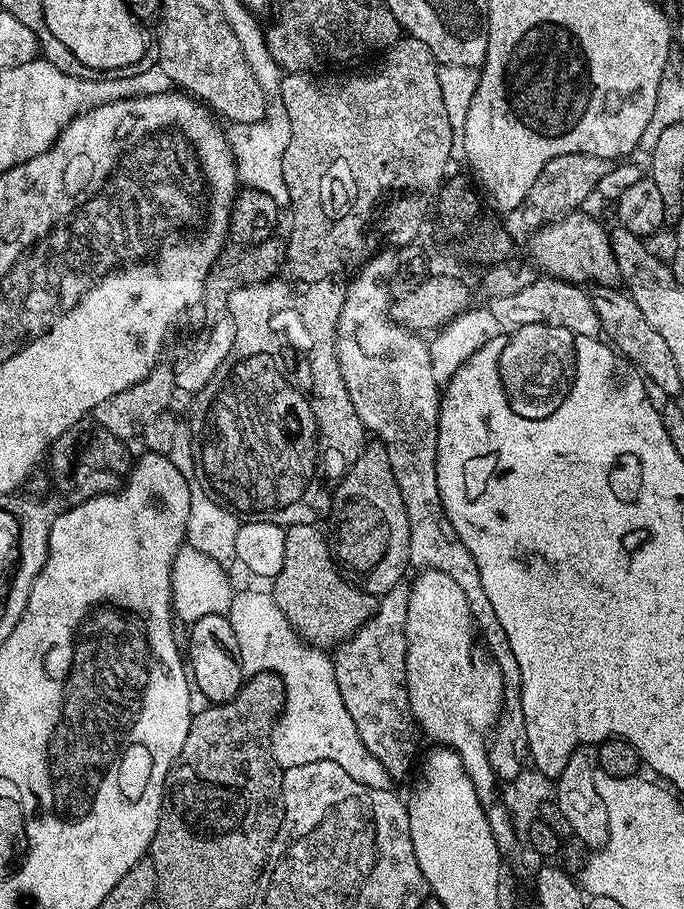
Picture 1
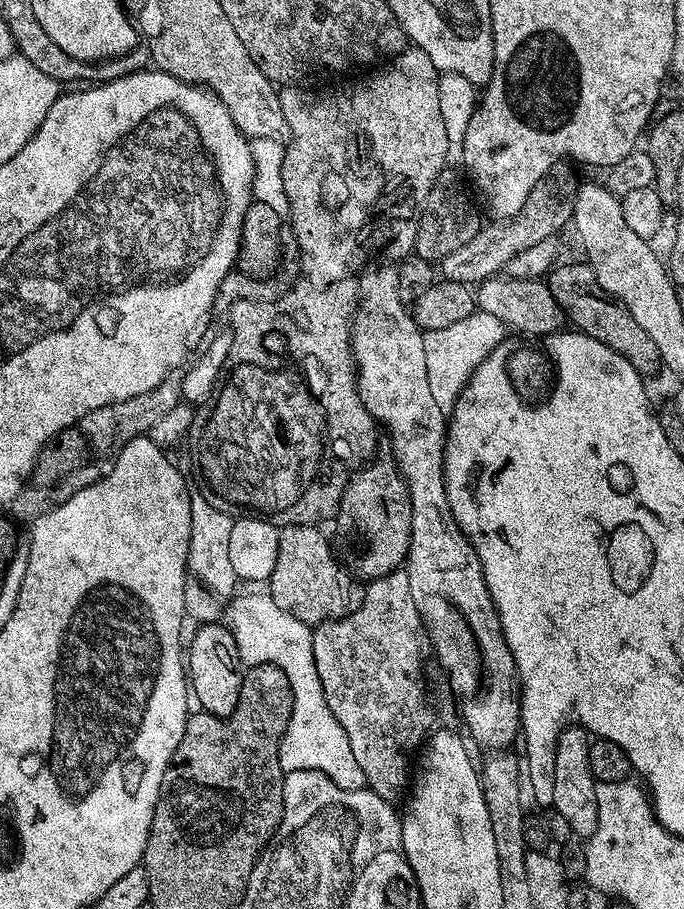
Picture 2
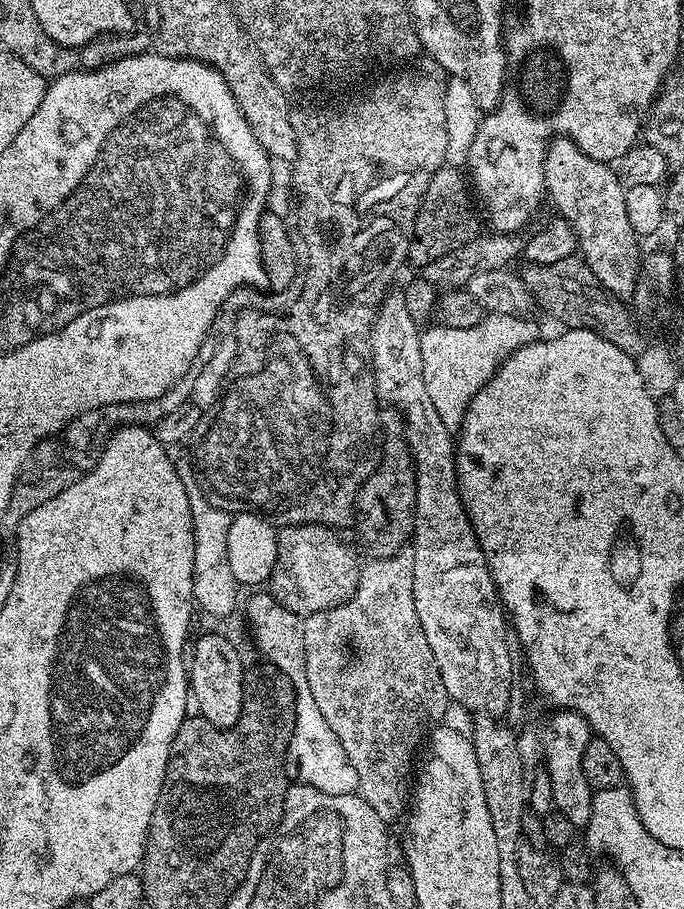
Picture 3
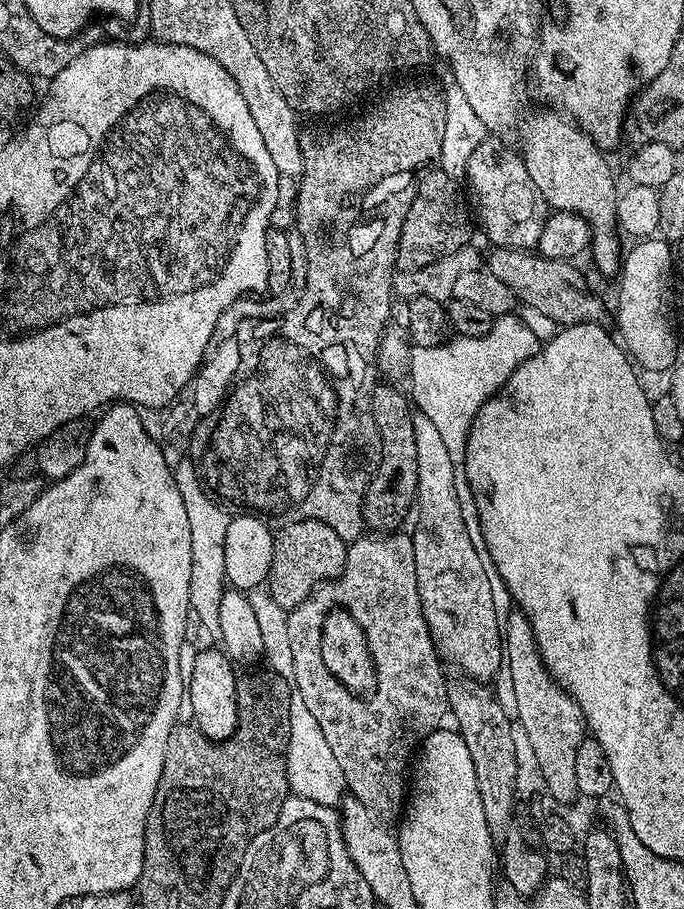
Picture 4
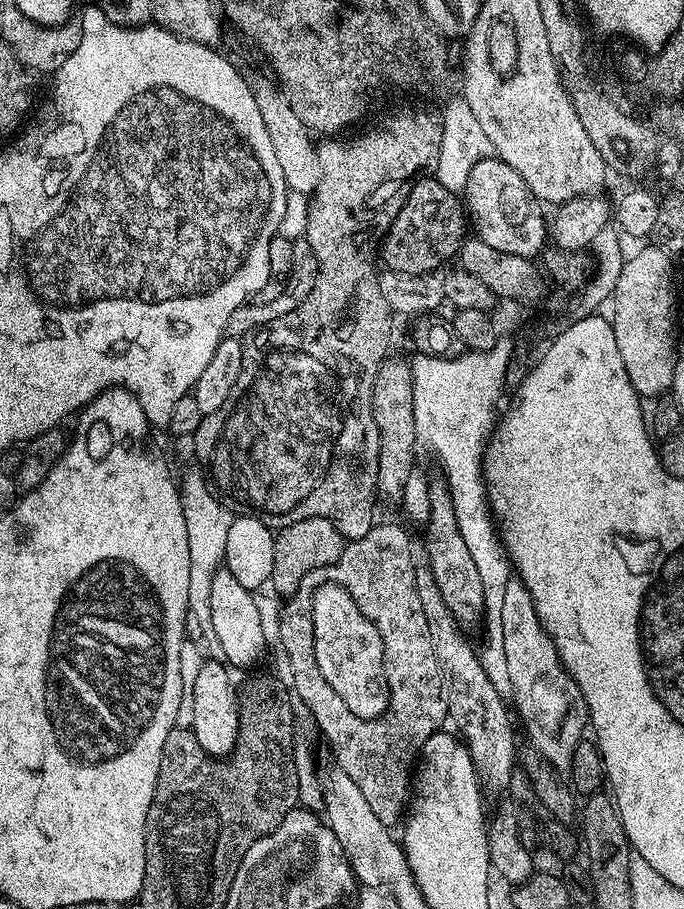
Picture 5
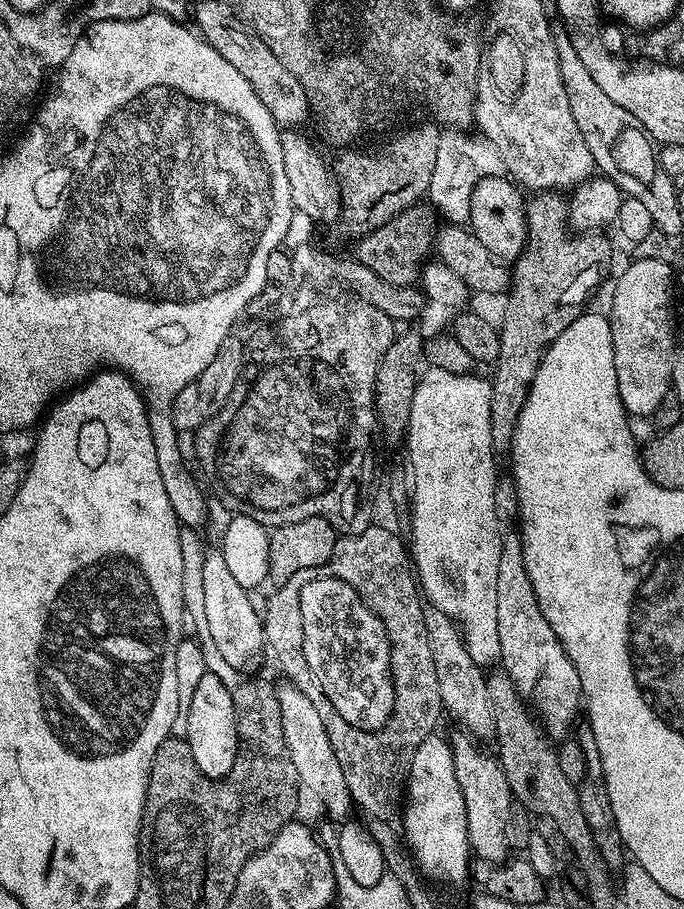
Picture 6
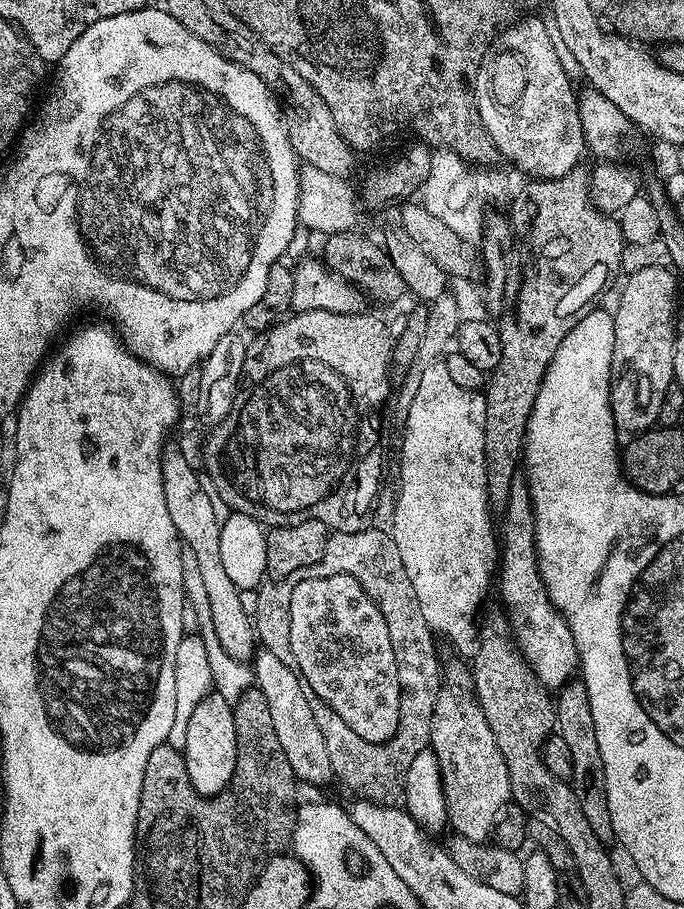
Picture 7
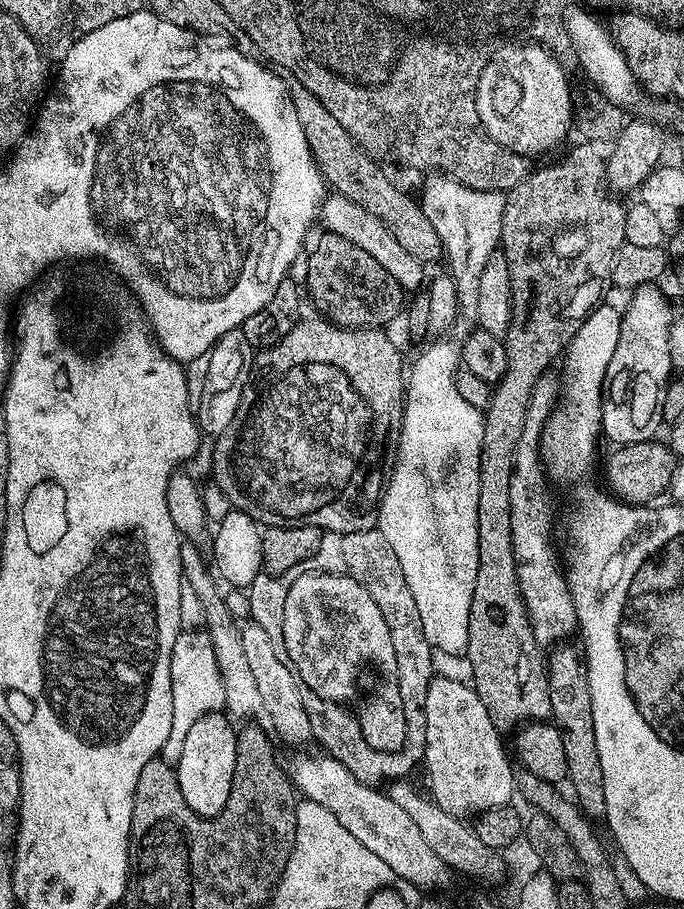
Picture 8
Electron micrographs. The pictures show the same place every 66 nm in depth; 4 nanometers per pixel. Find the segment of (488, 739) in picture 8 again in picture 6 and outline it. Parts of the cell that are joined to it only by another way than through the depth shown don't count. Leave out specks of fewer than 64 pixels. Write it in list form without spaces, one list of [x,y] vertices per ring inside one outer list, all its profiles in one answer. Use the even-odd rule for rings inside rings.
[[[459,735],[451,737],[451,748],[454,754],[454,770],[458,774],[458,786],[462,790],[462,798],[466,806],[469,849],[479,859],[489,860],[492,864],[505,863],[510,856],[506,838],[506,826],[510,818],[508,809],[510,782],[504,784],[501,761],[491,751],[483,752],[476,745],[479,743],[471,735]]]

